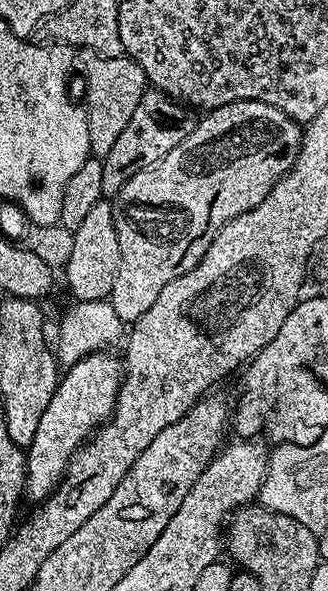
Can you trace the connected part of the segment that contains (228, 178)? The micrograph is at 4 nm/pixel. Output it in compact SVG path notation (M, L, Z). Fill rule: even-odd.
M237 100L219 108L209 109L203 116L206 117L203 120L201 117L195 123L192 134L188 134L188 138L184 138L184 142L180 142L180 146L172 146L172 150L168 150L168 154L164 154L164 158L160 158L160 162L140 170L140 174L136 174L132 178L128 178L126 185L118 191L117 196L113 197L116 239L120 241L120 270L116 270L116 283L113 284L112 294L108 299L112 310L116 310L116 314L120 314L123 322L138 320L140 314L144 314L144 310L148 310L148 306L152 306L152 302L156 302L160 290L164 290L164 286L168 286L168 282L180 278L180 274L188 274L188 270L192 270L192 266L196 266L196 262L200 262L200 258L204 258L208 246L212 246L218 231L228 222L232 222L232 218L260 206L260 202L264 202L264 198L268 198L272 186L276 186L276 182L280 182L280 178L293 166L294 160L298 157L298 151L302 145L303 125L299 124L297 120L288 118L288 114L284 114L284 110L276 110L276 106L268 106L268 102Z

